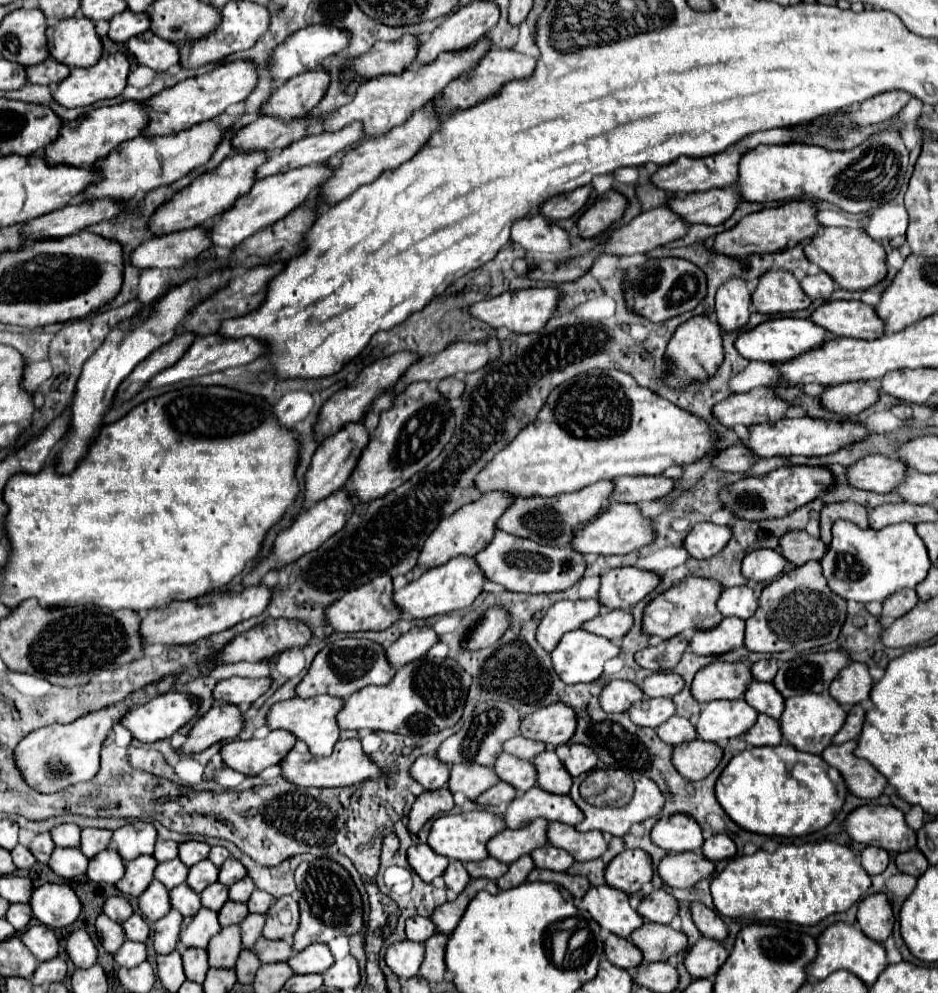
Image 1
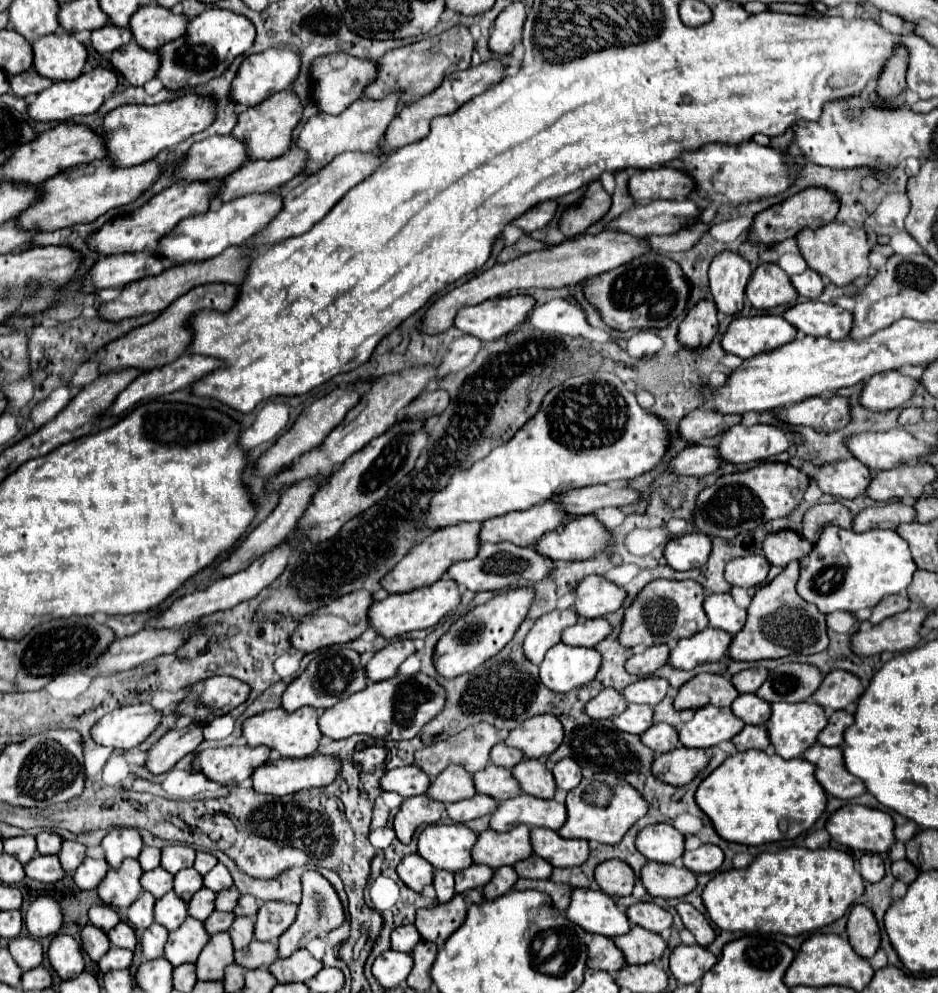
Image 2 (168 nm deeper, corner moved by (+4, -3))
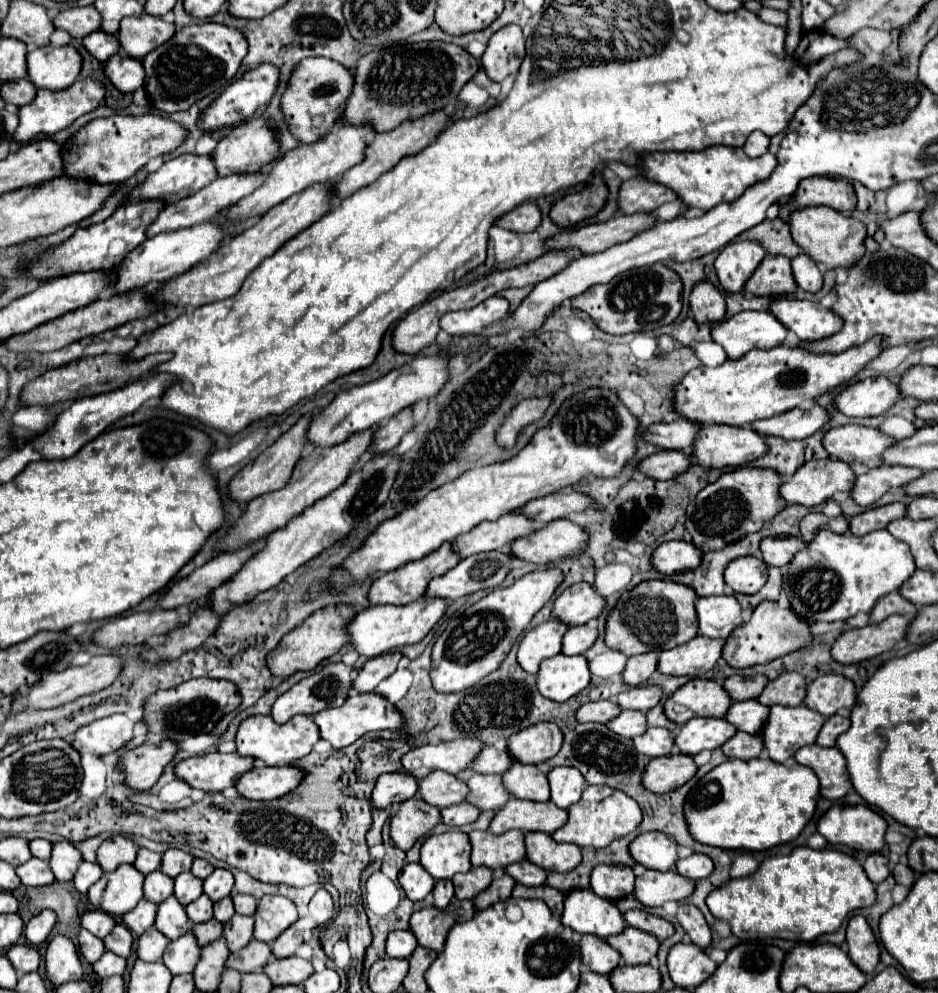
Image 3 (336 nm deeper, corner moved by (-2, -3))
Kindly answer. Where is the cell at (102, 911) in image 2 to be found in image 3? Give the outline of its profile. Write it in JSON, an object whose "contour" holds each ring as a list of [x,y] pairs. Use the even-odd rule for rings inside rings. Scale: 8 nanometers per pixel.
{"contour":[[[93,910],[93,912],[85,912],[83,918],[81,918],[81,926],[87,928],[91,934],[99,936],[99,938],[105,938],[113,928],[115,928],[115,918],[107,912],[101,912],[101,910]]]}

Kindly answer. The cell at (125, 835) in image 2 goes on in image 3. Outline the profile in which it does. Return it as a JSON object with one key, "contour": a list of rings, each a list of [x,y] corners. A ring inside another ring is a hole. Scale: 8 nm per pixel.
{"contour":[[[111,836],[97,850],[97,862],[105,872],[117,870],[121,864],[133,864],[137,856],[137,844],[129,836]]]}

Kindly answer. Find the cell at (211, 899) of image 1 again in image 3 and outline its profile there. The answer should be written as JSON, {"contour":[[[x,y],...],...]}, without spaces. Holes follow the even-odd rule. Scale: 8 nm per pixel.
{"contour":[[[207,894],[199,896],[195,902],[191,902],[187,908],[185,908],[187,916],[191,922],[199,924],[199,922],[207,922],[213,918],[213,902],[211,898],[207,898]]]}

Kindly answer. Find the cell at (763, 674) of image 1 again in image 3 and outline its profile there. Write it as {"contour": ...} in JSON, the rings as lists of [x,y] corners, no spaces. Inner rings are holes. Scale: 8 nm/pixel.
{"contour":[[[755,674],[755,676],[729,676],[723,684],[723,688],[731,694],[733,700],[749,700],[749,698],[759,698],[763,688],[767,686],[767,676]]]}

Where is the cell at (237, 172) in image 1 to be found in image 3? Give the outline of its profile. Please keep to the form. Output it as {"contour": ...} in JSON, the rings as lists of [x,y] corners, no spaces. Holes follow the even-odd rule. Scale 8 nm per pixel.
{"contour":[[[143,200],[143,202],[129,202],[115,210],[111,218],[107,218],[101,224],[91,224],[87,228],[79,228],[69,240],[65,240],[61,246],[55,246],[41,254],[37,262],[33,264],[33,276],[41,280],[67,276],[73,272],[89,272],[89,270],[109,270],[125,260],[125,256],[135,250],[145,238],[145,230],[151,222],[155,222],[157,214],[165,210],[165,202],[159,200]]]}

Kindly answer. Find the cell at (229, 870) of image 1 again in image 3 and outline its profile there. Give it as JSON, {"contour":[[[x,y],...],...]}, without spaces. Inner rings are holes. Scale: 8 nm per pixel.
{"contour":[[[217,868],[211,876],[205,878],[203,882],[203,892],[213,900],[221,900],[225,898],[233,888],[233,874],[227,868]]]}

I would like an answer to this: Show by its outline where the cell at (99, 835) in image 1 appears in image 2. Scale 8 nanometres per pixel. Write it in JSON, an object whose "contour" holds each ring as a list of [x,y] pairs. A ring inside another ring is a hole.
{"contour":[[[63,842],[61,844],[61,850],[57,852],[57,858],[59,858],[59,864],[61,868],[71,874],[85,858],[85,846],[79,844],[79,842]]]}

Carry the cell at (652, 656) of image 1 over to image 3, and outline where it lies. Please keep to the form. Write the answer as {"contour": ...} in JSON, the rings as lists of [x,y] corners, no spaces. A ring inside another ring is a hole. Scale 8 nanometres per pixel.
{"contour":[[[655,652],[631,656],[623,670],[623,680],[629,686],[639,686],[639,684],[647,682],[655,670],[657,670],[657,654]]]}

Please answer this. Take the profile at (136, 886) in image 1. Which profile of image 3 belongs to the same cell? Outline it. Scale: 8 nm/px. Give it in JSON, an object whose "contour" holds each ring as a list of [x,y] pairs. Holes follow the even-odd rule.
{"contour":[[[123,864],[115,872],[107,872],[87,892],[89,902],[111,916],[123,916],[143,898],[143,874],[133,864]]]}

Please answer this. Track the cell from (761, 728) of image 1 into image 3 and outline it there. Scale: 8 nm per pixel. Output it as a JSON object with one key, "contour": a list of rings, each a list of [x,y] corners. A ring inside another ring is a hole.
{"contour":[[[737,732],[731,740],[723,744],[723,754],[729,758],[739,758],[739,760],[751,760],[757,758],[763,750],[763,738],[757,734],[743,734]]]}

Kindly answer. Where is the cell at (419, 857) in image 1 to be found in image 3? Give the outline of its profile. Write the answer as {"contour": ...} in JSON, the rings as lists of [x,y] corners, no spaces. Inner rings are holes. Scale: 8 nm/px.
{"contour":[[[411,862],[399,872],[399,884],[405,890],[407,898],[415,902],[423,900],[433,890],[435,878],[431,878],[431,874],[427,874],[419,862]]]}

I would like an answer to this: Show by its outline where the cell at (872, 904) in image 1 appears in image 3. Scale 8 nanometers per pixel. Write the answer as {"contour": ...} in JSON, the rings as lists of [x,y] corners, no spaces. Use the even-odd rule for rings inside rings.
{"contour":[[[851,916],[847,924],[847,944],[849,956],[855,962],[855,966],[859,966],[865,974],[871,974],[879,962],[879,944],[865,916]]]}

